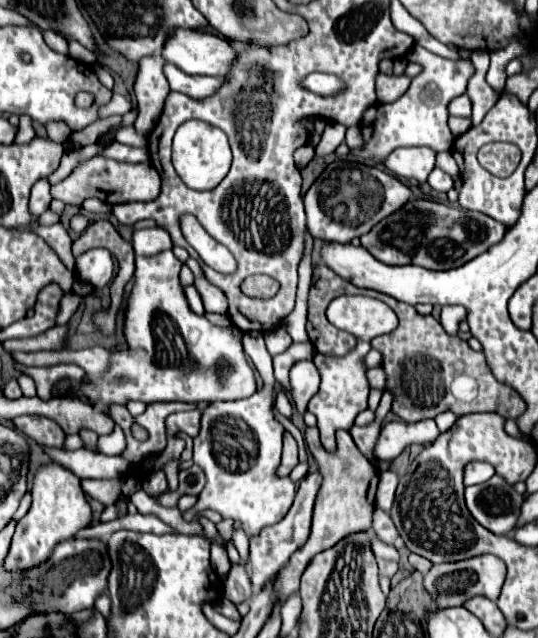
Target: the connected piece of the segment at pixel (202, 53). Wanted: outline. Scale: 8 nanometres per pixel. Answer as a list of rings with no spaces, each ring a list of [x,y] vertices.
[[[173,28],[173,32],[167,36],[167,44],[163,44],[161,56],[181,68],[187,74],[203,74],[203,76],[227,76],[229,68],[235,60],[235,50],[229,46],[223,36],[211,34],[211,32],[199,32],[199,30],[187,30],[187,28]]]

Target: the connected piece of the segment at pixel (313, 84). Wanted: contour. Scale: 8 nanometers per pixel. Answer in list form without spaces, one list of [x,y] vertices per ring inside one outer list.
[[[309,74],[307,80],[305,80],[305,86],[315,92],[315,94],[321,94],[321,96],[333,96],[337,92],[341,92],[345,88],[345,84],[337,78],[337,76],[331,76],[331,74]]]

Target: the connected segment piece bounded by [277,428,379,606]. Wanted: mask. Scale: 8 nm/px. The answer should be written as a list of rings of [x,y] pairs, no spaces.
[[[307,428],[305,430],[305,442],[309,452],[313,454],[319,474],[321,474],[321,486],[319,486],[319,496],[315,500],[315,512],[313,512],[313,524],[311,524],[311,536],[309,540],[291,556],[291,560],[287,562],[287,566],[283,566],[279,570],[277,576],[277,600],[279,606],[287,600],[289,594],[293,594],[293,590],[299,590],[299,580],[303,574],[303,568],[307,568],[307,564],[311,562],[311,558],[331,546],[335,546],[341,538],[353,534],[353,532],[361,532],[361,530],[369,530],[371,528],[371,516],[375,510],[375,490],[377,490],[377,482],[379,482],[379,472],[377,468],[357,450],[353,438],[349,436],[349,432],[341,430],[337,432],[337,450],[335,452],[327,452],[321,446],[319,440],[319,430],[317,428]]]

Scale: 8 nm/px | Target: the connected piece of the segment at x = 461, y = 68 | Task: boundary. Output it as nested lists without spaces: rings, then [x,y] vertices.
[[[415,44],[406,55],[408,61],[423,66],[421,74],[411,80],[409,90],[391,104],[371,104],[367,112],[363,112],[361,120],[361,136],[363,146],[359,150],[351,150],[351,154],[369,158],[377,164],[389,156],[391,150],[399,146],[429,146],[435,152],[451,150],[453,146],[453,134],[447,126],[447,104],[455,98],[465,94],[469,78],[475,74],[471,60],[447,60],[441,58],[429,50],[423,50],[422,46]]]

